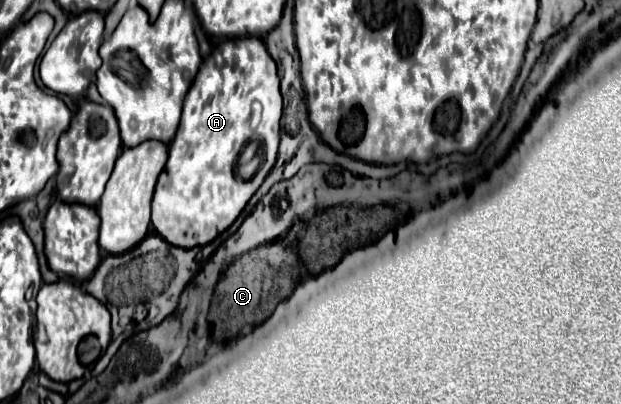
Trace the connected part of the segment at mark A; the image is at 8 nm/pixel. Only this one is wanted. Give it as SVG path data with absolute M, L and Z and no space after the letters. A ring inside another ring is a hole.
M239 37L215 47L203 61L185 97L181 123L169 145L167 165L155 185L151 223L167 243L185 249L205 245L239 217L251 195L275 165L281 109L283 101L277 65L261 39ZM253 101L263 105L261 123L255 131L249 127ZM253 135L259 135L255 139L265 141L265 157L259 171L249 181L243 181L235 175L235 165L241 149Z

